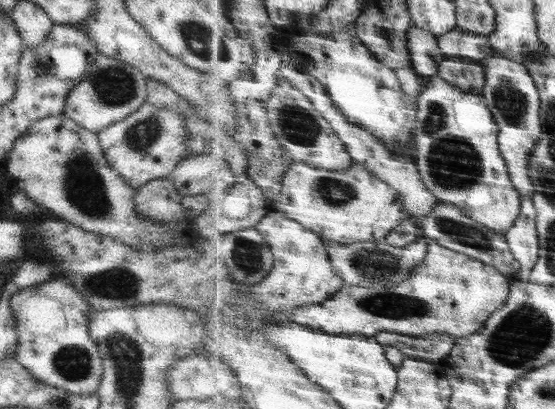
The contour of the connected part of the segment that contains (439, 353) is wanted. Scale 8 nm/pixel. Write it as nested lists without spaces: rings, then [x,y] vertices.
[[[382,331],[375,337],[386,346],[396,346],[398,349],[402,349],[409,358],[438,363],[454,351],[458,341],[456,337],[452,337],[448,333],[415,335],[397,331]]]

